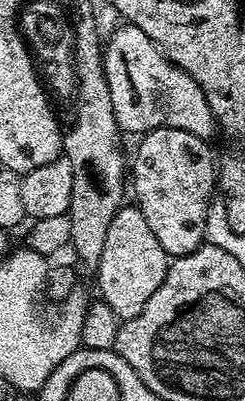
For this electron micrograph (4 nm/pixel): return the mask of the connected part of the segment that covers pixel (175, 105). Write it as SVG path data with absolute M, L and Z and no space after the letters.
M125 22L114 27L113 31L108 33L104 41L104 62L105 74L107 76L107 85L111 90L111 103L114 107L115 118L122 133L137 132L144 134L155 130L156 128L174 128L175 130L187 130L187 134L195 134L201 140L212 141L213 135L218 135L217 118L211 114L211 106L207 106L207 98L191 78L179 66L175 66L165 55L161 53L161 48L139 26Z

